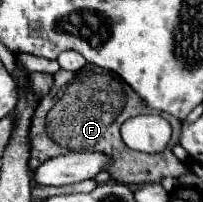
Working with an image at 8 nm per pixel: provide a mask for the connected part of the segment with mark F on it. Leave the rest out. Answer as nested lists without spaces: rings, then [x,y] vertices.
[[[87,65],[83,67],[83,71],[77,73],[61,69],[53,75],[53,85],[49,93],[39,101],[39,107],[31,121],[29,167],[35,169],[43,161],[69,151],[99,151],[109,157],[109,177],[117,183],[153,183],[161,181],[163,177],[181,177],[183,173],[187,173],[187,167],[171,153],[171,149],[179,143],[177,133],[171,135],[171,141],[161,153],[153,155],[133,151],[123,143],[119,127],[129,117],[141,113],[155,113],[167,117],[167,113],[159,113],[147,107],[131,87],[125,87],[125,83],[117,75],[101,67]]]

